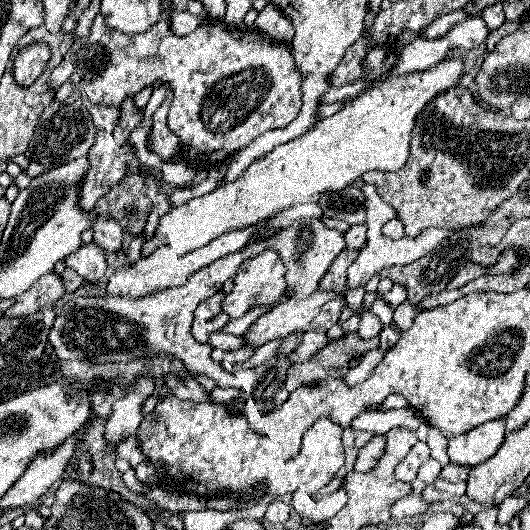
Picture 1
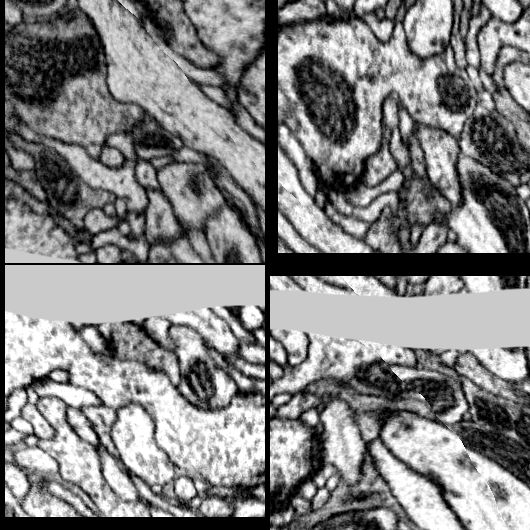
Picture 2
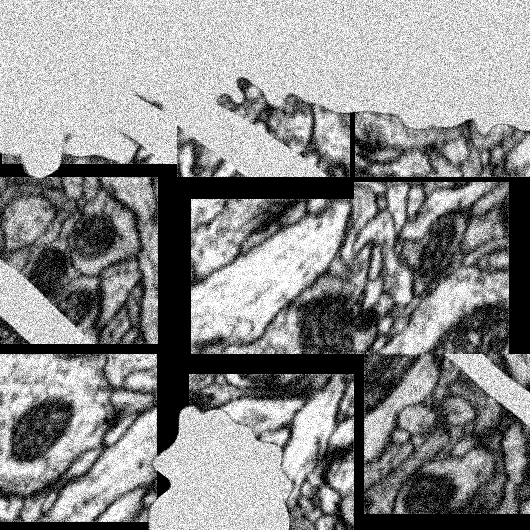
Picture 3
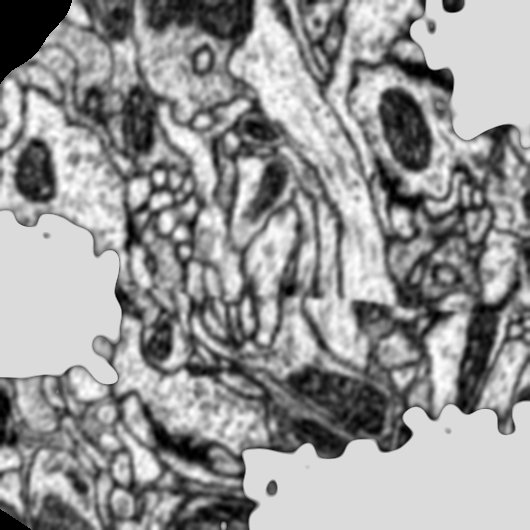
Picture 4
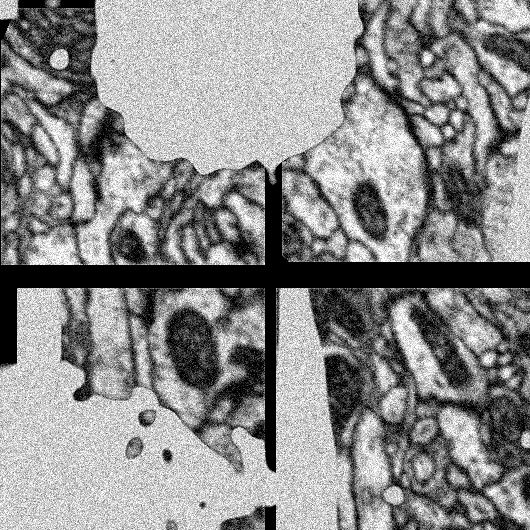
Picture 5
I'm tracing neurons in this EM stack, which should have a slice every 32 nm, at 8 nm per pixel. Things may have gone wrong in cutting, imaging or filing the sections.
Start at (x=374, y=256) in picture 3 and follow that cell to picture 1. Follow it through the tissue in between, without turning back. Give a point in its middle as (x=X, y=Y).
(x=355, y=299)

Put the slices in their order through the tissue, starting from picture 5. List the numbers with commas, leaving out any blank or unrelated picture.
5, 4, 1, 2, 3

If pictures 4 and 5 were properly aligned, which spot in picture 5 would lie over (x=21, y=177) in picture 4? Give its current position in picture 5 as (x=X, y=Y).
(x=356, y=206)

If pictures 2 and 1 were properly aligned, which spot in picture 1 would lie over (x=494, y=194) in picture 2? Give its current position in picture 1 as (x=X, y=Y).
(x=51, y=189)

